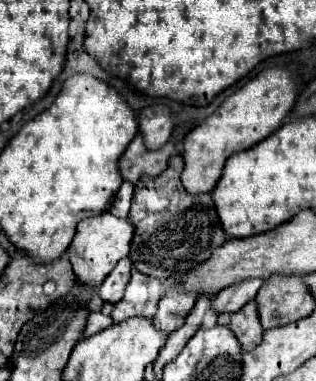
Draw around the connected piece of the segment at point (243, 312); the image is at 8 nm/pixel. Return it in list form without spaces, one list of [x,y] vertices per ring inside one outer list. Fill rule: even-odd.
[[[255,300],[247,302],[247,306],[243,306],[235,314],[219,314],[217,322],[231,328],[231,332],[237,336],[243,352],[253,350],[261,342],[263,328],[261,328],[261,322],[259,322],[259,316],[257,316]]]

